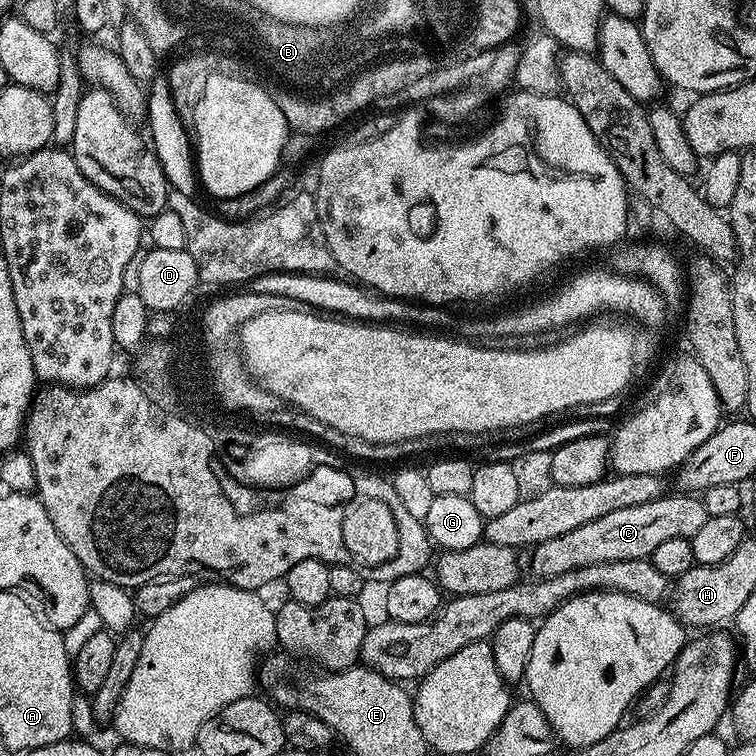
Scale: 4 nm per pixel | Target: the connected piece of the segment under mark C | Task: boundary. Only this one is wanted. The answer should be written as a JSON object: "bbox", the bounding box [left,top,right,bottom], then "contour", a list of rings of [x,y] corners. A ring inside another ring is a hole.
{"bbox":[531,494,708,578],"contour":[[[663,494],[656,500],[650,500],[632,508],[615,510],[614,513],[578,526],[568,534],[550,538],[531,549],[533,577],[547,578],[566,574],[575,568],[594,566],[598,562],[610,562],[622,558],[648,558],[658,545],[669,538],[691,540],[702,522],[708,520],[708,511],[703,499],[696,494]]]}

